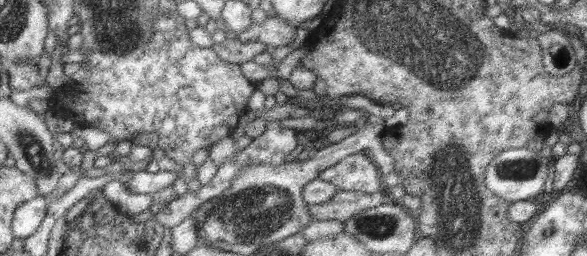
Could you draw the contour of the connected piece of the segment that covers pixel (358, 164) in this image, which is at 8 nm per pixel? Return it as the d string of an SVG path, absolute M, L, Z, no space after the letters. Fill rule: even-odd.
M360 152L326 169L321 178L336 184L340 190L373 194L385 190L381 172L371 153Z

